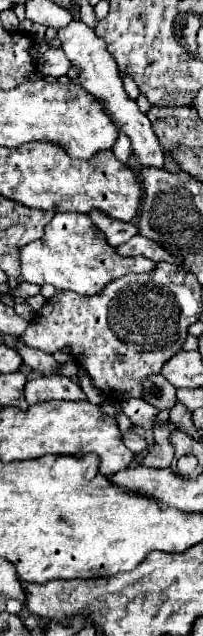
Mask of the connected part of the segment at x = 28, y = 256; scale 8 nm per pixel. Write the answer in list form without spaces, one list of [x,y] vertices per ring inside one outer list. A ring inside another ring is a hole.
[[[58,212],[46,226],[44,236],[20,250],[20,262],[26,282],[38,286],[52,284],[58,290],[72,290],[84,296],[98,294],[106,284],[130,272],[150,272],[156,268],[156,262],[144,256],[120,256],[116,248],[106,242],[104,234],[92,226],[92,220],[78,212]]]

